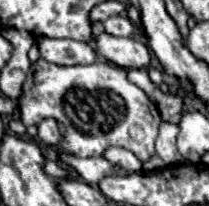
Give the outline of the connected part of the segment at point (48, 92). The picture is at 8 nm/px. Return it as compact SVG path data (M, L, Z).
M40 58L30 66L18 102L24 126L38 124L44 116L52 116L62 122L66 126L64 152L78 158L102 156L110 146L128 148L142 162L154 154L160 114L146 92L126 78L126 70L112 62L96 60L88 66L56 66Z

